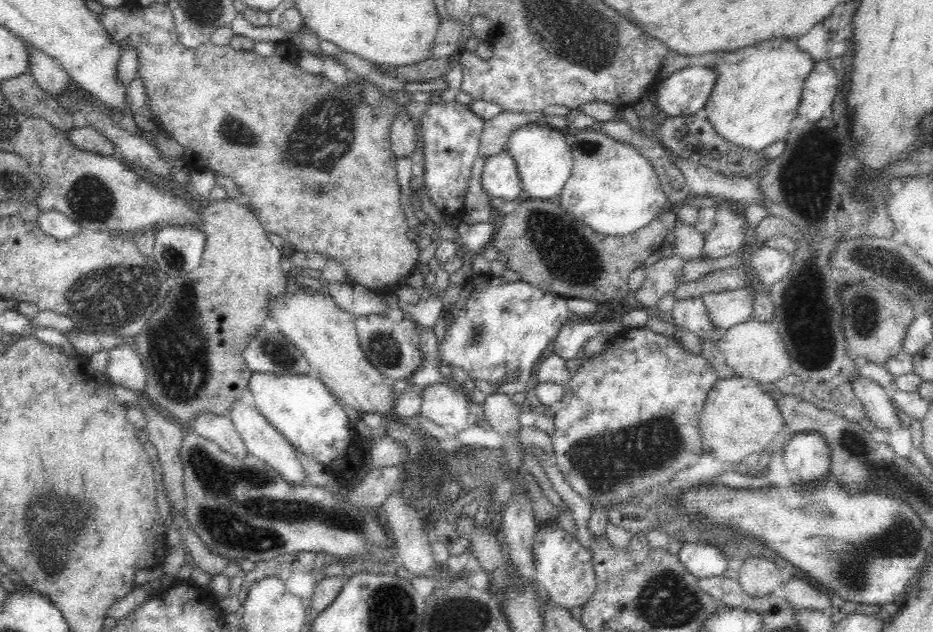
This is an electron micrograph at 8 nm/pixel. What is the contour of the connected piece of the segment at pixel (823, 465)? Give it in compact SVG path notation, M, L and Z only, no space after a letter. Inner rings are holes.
M798 432L783 446L783 463L793 484L824 480L831 465L831 450L818 432Z

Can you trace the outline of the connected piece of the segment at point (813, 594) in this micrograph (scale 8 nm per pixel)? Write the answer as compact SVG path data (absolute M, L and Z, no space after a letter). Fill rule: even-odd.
M789 577L784 584L785 599L792 610L823 611L830 604L828 596L811 582Z

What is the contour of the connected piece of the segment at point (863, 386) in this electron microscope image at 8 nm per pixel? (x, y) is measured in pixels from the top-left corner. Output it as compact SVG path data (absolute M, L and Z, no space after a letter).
M862 376L854 378L850 385L857 400L867 412L867 418L876 424L876 428L893 432L903 424L902 420L896 416L892 400L886 396L883 386Z

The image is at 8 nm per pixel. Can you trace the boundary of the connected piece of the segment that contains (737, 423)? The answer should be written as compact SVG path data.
M735 374L728 378L719 378L712 390L708 392L700 412L699 429L705 452L711 454L716 460L739 464L746 456L762 450L768 442L777 440L778 432L785 426L785 422L772 396L768 395L760 385L762 384L753 378Z

